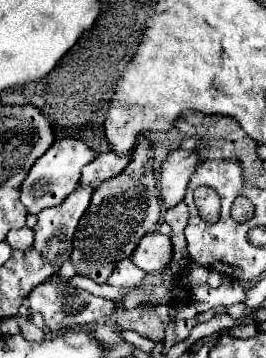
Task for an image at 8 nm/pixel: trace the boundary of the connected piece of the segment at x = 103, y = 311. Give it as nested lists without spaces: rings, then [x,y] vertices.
[[[52,276],[48,282],[36,286],[32,292],[30,292],[30,310],[40,314],[46,322],[46,326],[56,332],[56,330],[62,330],[62,328],[74,328],[74,326],[84,326],[84,324],[94,324],[98,322],[100,318],[106,318],[110,316],[114,310],[116,310],[116,304],[112,300],[106,300],[106,298],[98,298],[98,296],[92,296],[84,290],[78,290],[78,288],[72,288],[68,286],[66,280],[58,280],[56,276]]]

